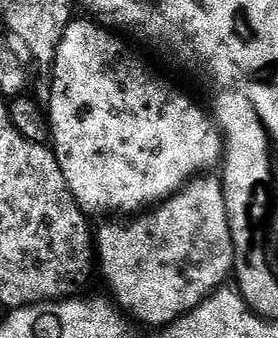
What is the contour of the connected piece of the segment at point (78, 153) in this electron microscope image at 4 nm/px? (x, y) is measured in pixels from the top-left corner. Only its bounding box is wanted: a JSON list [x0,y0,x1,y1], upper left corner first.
[51,18,223,215]

